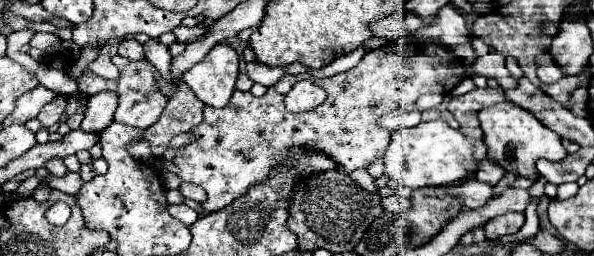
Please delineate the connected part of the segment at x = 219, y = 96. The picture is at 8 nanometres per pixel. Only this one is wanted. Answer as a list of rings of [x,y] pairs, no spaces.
[[[216,45],[210,53],[182,75],[194,95],[210,107],[226,107],[236,91],[238,55],[228,45]]]

